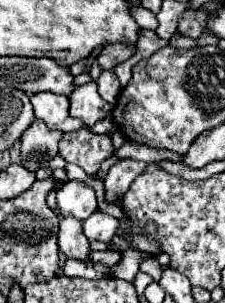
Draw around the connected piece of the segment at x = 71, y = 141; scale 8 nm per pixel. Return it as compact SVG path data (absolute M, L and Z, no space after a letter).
M89 127L65 133L59 141L59 155L67 163L79 165L87 175L95 175L105 159L115 153L111 135L97 135Z

